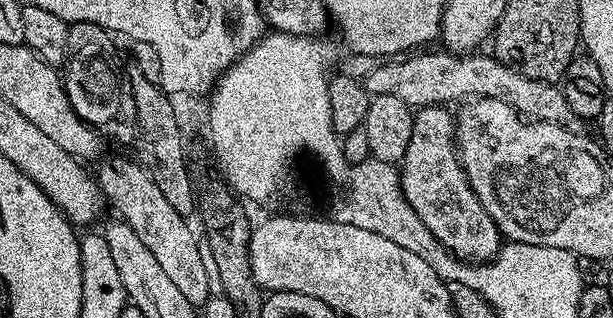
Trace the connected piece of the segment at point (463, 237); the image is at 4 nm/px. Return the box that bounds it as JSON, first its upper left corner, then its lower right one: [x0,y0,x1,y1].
[397,106,504,264]

